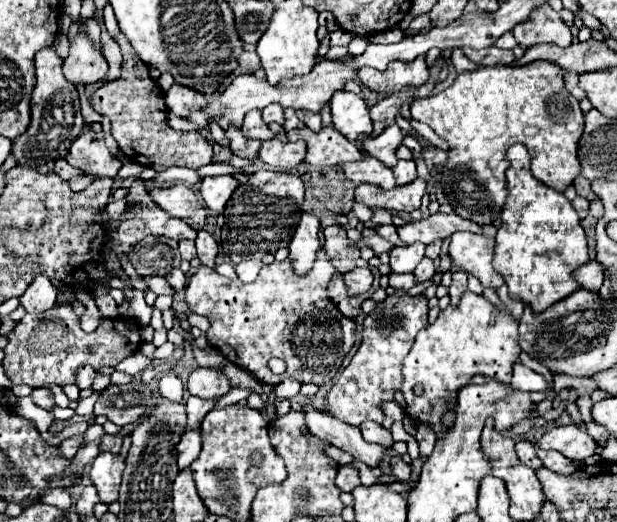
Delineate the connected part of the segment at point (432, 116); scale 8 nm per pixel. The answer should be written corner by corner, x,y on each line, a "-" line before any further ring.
533,61
529,65
495,65
495,67
477,65
477,69
473,69
473,71
459,73
457,79
453,81
453,85
449,85
441,93
437,93
433,97
419,97
419,99
415,99
411,103
411,117
417,119
417,121
421,121
421,123
427,123
441,139
445,139
449,143
449,161
447,161
447,165
441,171
441,183
443,183
445,199
455,207
455,213
457,215
461,215
463,219
475,221
477,225
491,223
493,221
493,215
499,213
501,207
503,207
503,203
505,203
505,197
507,197
507,191
505,191
505,171
509,167
509,163
505,161
505,151
513,143
523,143
527,147
527,151
531,153
531,173
539,181
543,181
545,185
551,185
557,191
565,191
565,187
571,185
573,179
581,171
581,165
579,165
579,159
577,159
577,143
579,143
579,137
583,133
583,111
579,109
579,101
575,97
571,97
571,93
563,85
563,71
561,71
561,67
557,67
555,63
549,63
549,61

